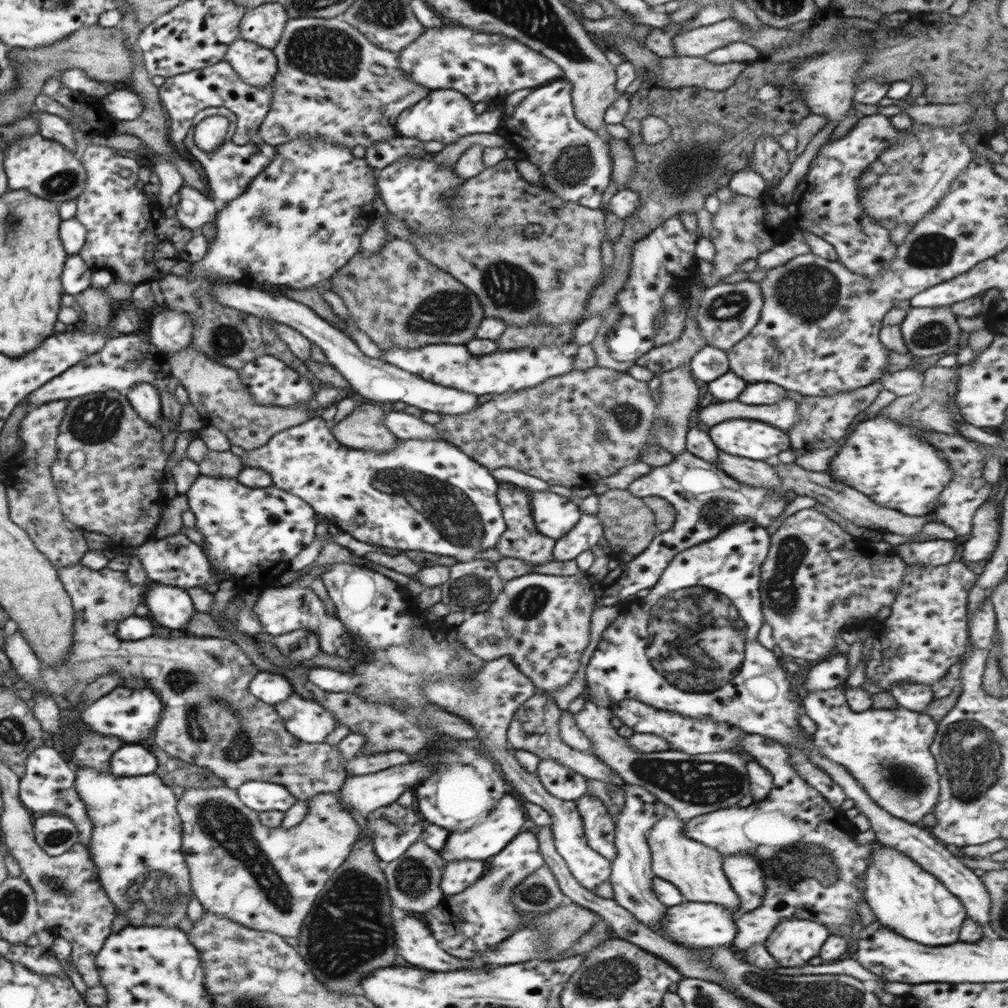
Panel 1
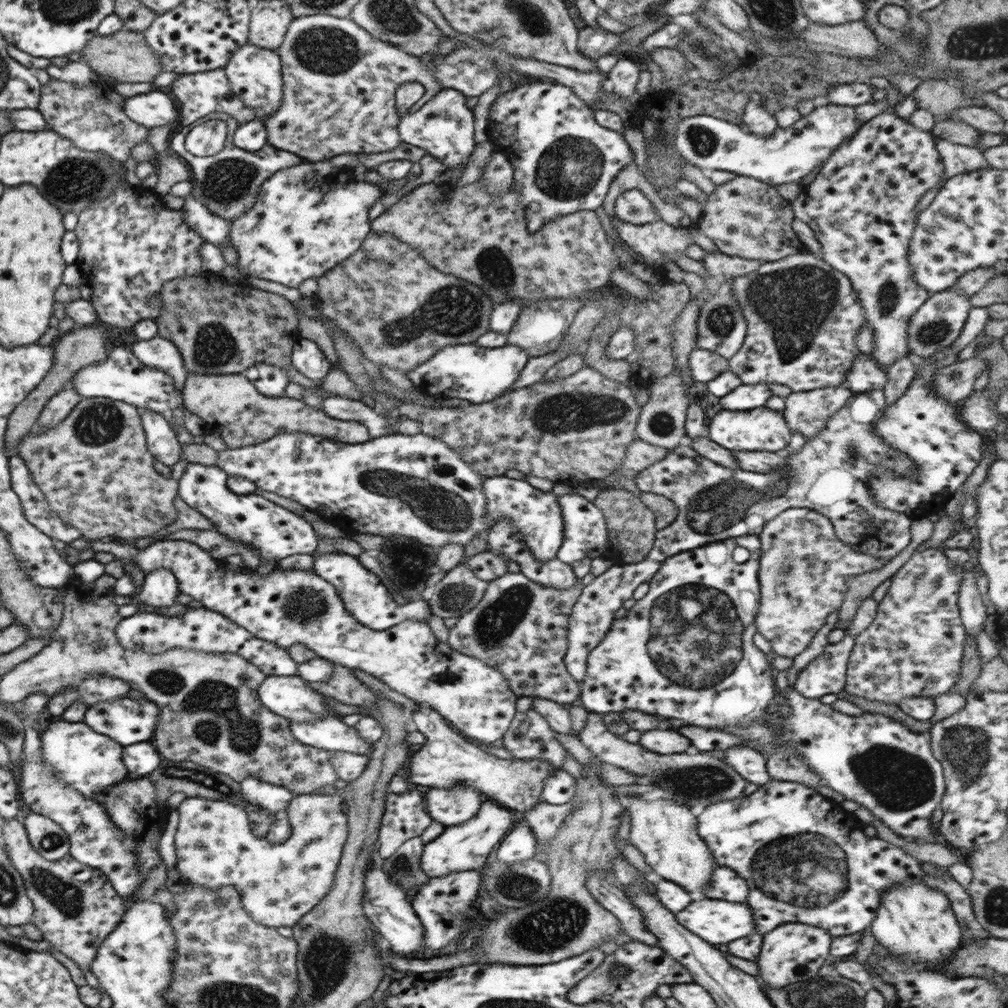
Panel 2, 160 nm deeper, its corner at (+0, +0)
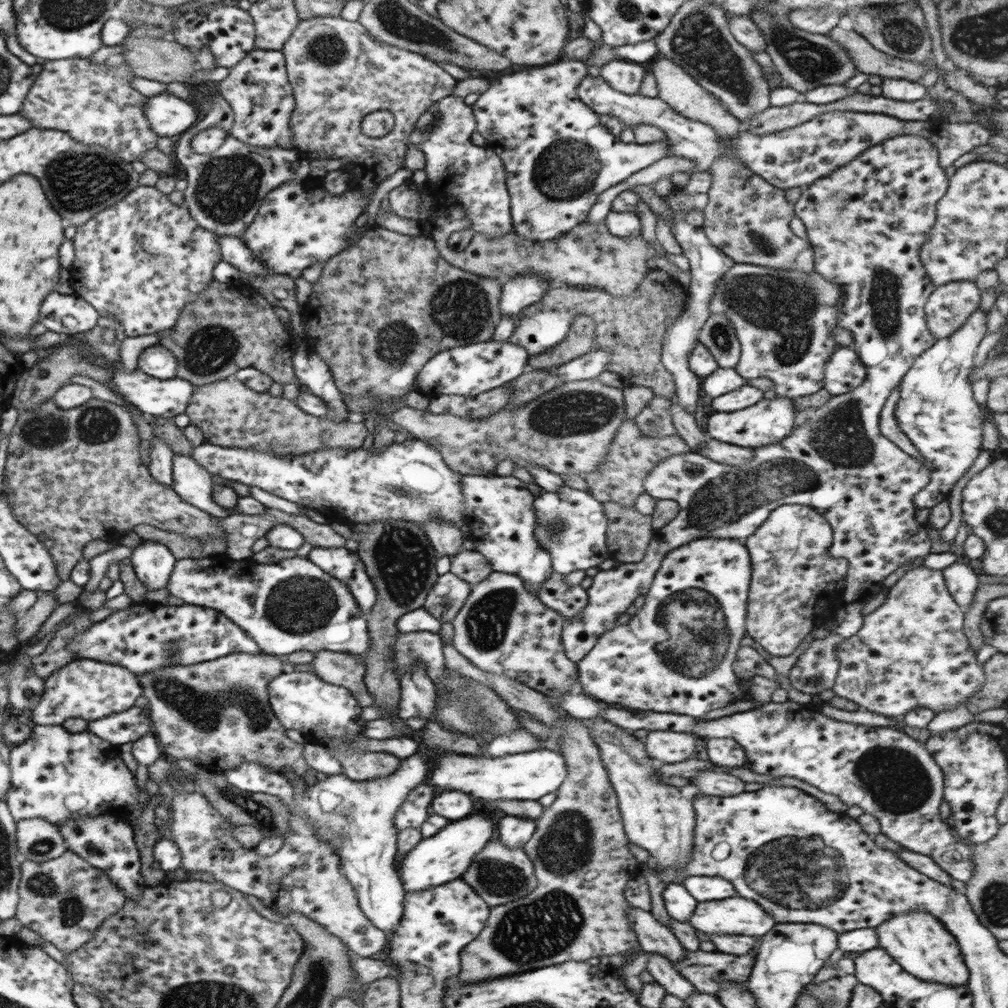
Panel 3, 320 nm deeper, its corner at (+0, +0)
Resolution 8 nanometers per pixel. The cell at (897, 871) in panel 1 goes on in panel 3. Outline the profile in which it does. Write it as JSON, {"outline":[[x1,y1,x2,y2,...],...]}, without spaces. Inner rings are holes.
{"outline":[[909,910,896,914,877,926,879,947,883,948,908,974,925,980,950,986,964,986,969,979,959,944,954,935,930,912]]}

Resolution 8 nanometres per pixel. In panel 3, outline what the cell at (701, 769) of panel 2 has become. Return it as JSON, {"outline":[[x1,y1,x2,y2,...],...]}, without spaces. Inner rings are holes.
{"outline":[[721,770,698,771,692,779,700,794,716,797,742,794,746,786,744,780]]}

